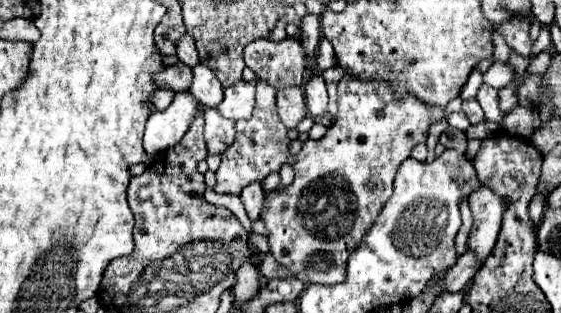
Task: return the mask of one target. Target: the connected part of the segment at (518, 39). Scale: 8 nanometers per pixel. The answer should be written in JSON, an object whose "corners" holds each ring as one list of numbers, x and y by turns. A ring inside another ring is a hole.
{"corners":[[523,17,523,19,509,19,505,23,499,23,495,27,495,31,499,31,507,45,517,51,523,57,531,57,531,47,533,47,533,39,529,37,529,27,531,27,531,19]]}

